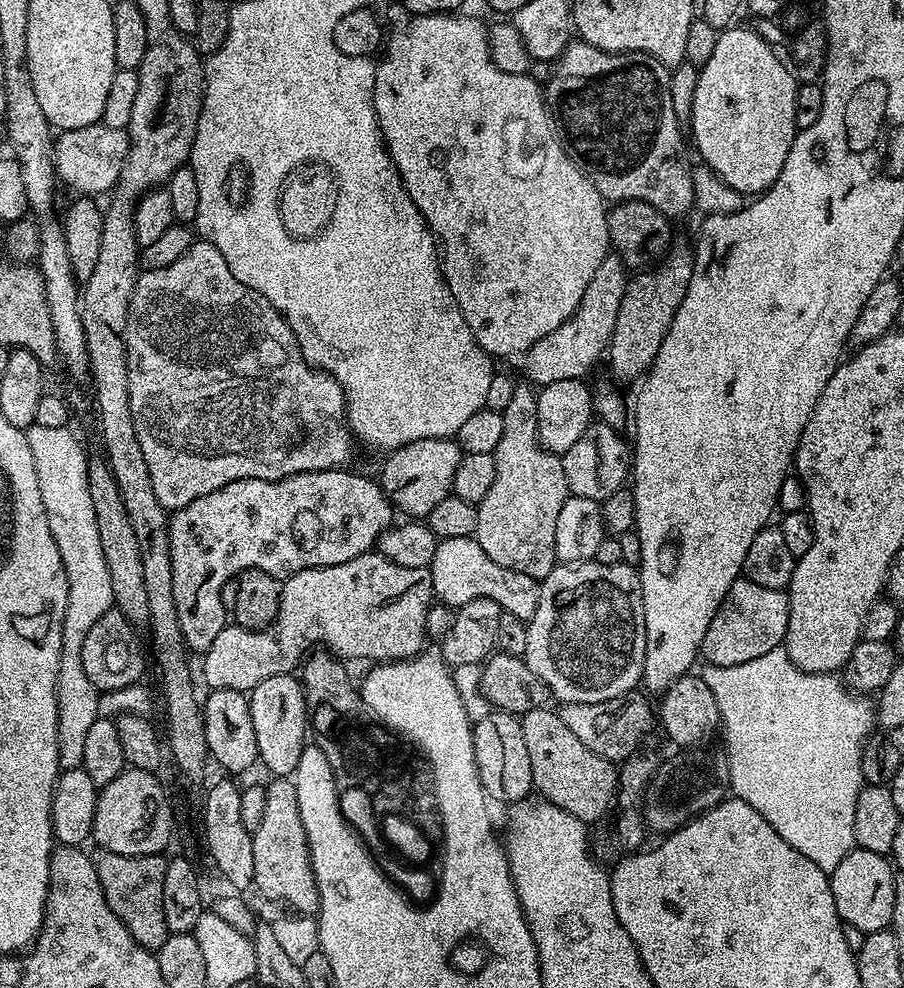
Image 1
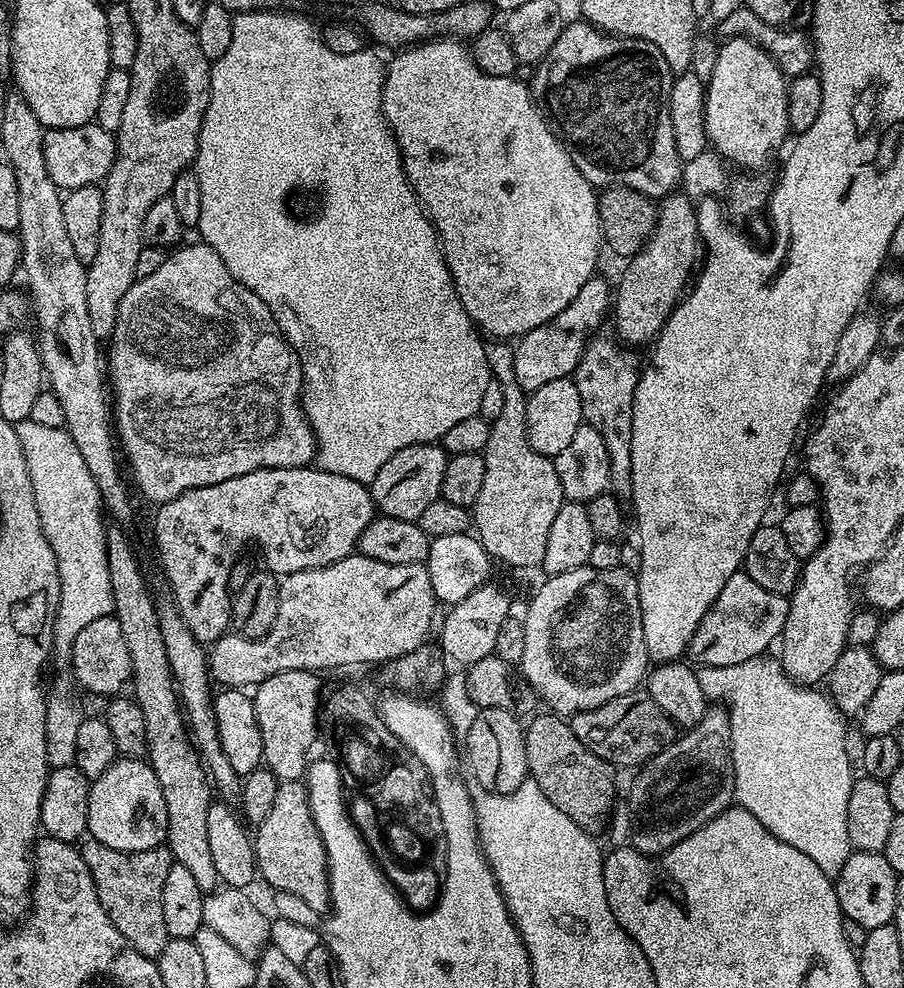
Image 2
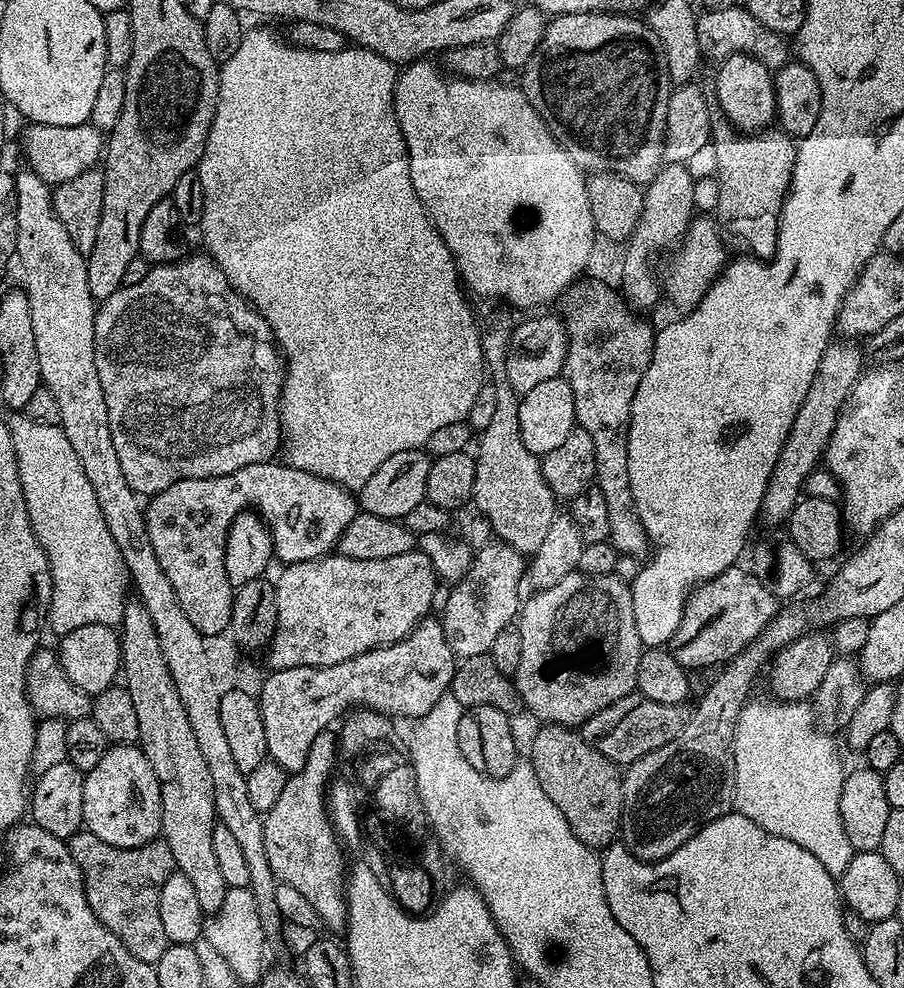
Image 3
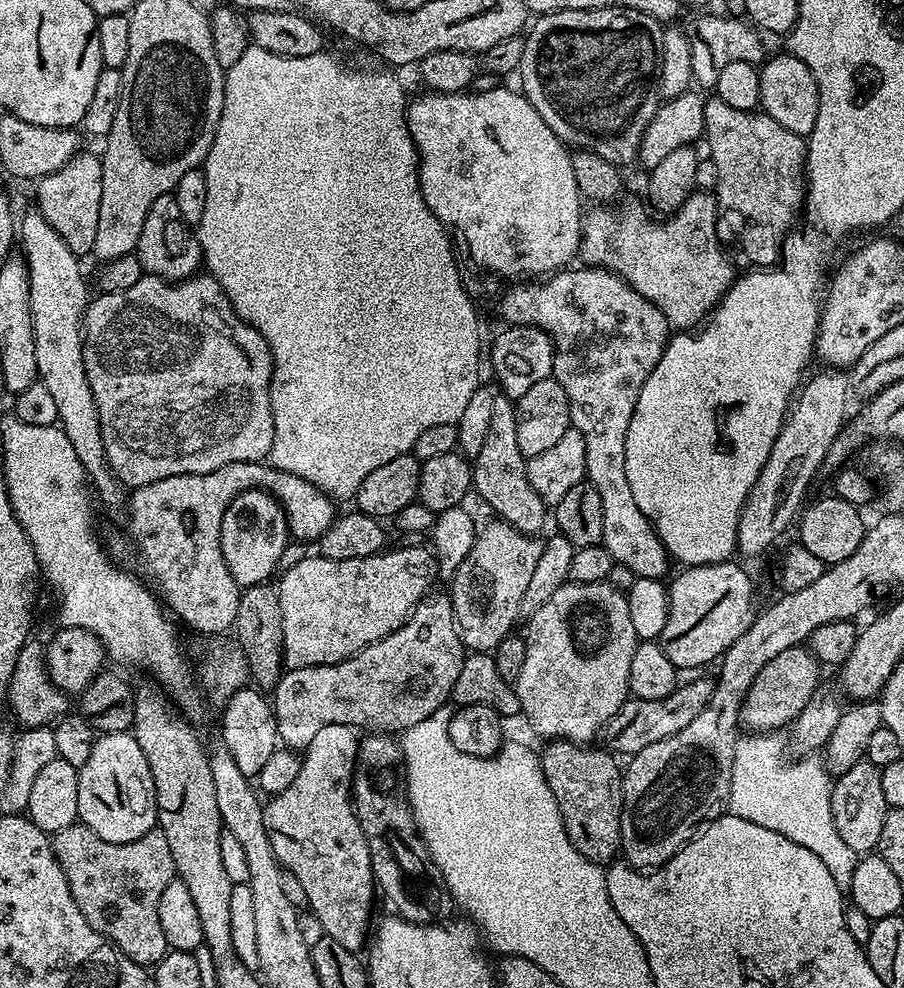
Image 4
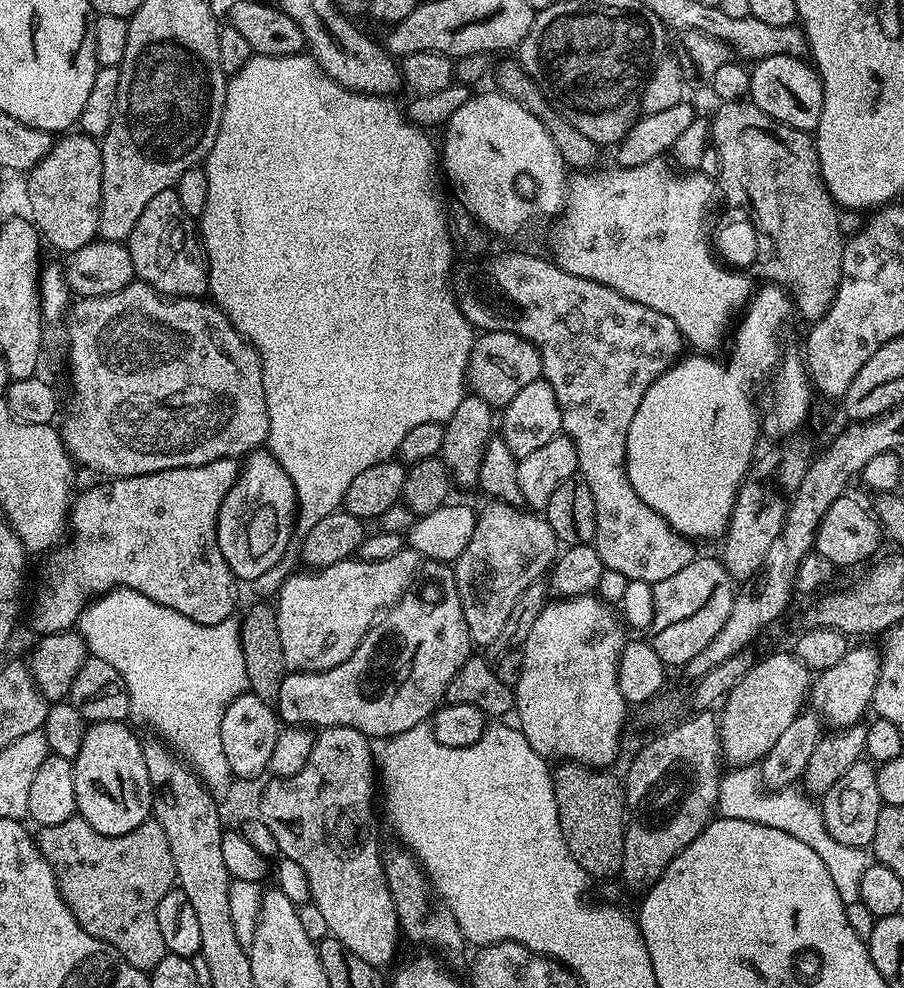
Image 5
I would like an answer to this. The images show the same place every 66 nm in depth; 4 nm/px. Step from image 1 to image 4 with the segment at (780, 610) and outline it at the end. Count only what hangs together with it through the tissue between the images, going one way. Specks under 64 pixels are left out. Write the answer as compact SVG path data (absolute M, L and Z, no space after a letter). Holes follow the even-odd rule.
M731 559L723 560L721 564L694 564L680 570L673 578L668 589L668 617L666 626L658 637L658 643L663 648L666 658L677 670L684 668L700 668L703 664L719 661L724 651L742 634L746 634L752 625L752 580L748 572L738 565L732 564Z

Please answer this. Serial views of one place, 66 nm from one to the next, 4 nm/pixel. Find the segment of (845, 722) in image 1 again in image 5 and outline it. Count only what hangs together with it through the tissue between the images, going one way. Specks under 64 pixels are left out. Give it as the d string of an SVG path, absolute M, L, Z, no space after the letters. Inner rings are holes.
M736 766L728 771L720 777L716 803L716 812L721 817L742 818L742 822L758 822L758 826L774 826L774 830L782 830L782 834L798 838L798 842L810 846L810 850L822 858L822 866L826 866L838 890L838 898L842 898L844 905L860 900L862 874L866 874L870 863L867 847L855 848L838 842L824 825L821 805L807 791L796 786L765 790L758 779L757 769L752 766Z

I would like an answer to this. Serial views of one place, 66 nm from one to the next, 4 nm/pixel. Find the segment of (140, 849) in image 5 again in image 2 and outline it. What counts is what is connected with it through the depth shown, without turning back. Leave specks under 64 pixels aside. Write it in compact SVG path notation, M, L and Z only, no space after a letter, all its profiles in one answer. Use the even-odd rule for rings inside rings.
M88 838L83 841L80 853L90 870L90 878L94 878L98 902L110 922L118 926L118 934L122 934L138 954L160 956L170 938L162 915L162 886L174 863L171 850L161 846L141 852L123 852Z

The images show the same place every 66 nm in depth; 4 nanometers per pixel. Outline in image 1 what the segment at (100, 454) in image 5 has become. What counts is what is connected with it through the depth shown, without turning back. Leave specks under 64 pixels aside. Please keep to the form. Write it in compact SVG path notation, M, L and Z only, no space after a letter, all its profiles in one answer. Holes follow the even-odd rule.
M197 239L190 246L190 250L186 250L182 258L178 258L178 262L170 262L170 266L161 268L149 268L137 276L126 318L124 349L128 367L130 418L134 424L134 434L138 436L138 446L142 446L142 455L146 458L146 470L150 472L154 495L166 509L175 510L182 506L190 506L194 498L202 498L202 494L214 494L214 490L222 490L222 486L230 486L230 482L246 478L281 480L303 472L344 468L352 456L354 437L346 419L342 386L331 374L306 362L298 346L298 338L294 338L294 330L290 330L286 318L282 318L282 314L274 310L274 306L270 306L270 302L262 298L262 294L250 290L250 286L242 286L242 282L238 282L238 278L230 274L226 258L218 254L218 250L209 240Z

